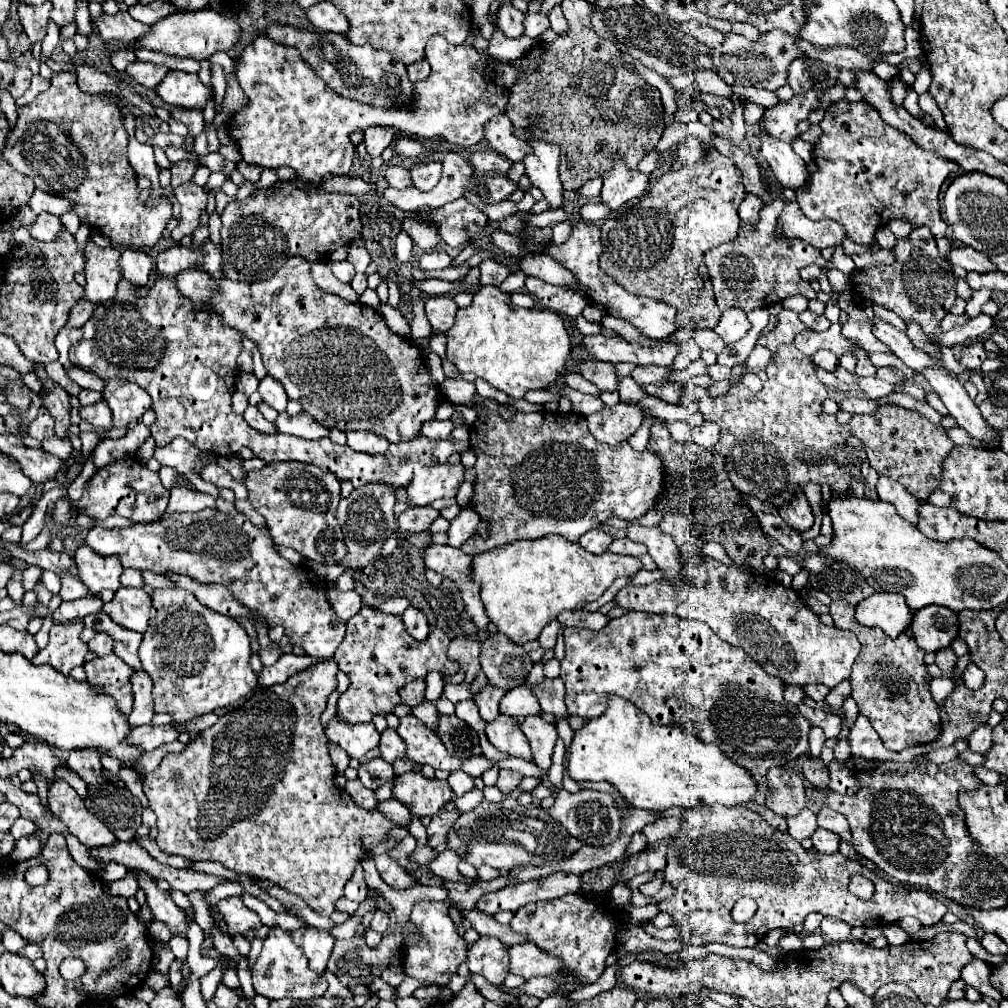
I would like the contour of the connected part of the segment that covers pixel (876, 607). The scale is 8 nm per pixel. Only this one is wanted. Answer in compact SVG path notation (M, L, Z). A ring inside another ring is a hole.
M874 593L856 605L856 619L866 627L880 627L886 635L898 637L910 627L914 611L906 605L904 595Z

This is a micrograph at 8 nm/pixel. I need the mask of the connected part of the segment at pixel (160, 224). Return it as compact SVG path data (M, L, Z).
M73 72L54 73L50 79L50 87L36 96L34 105L26 105L18 113L18 125L6 137L6 149L2 151L2 159L8 161L14 169L28 175L36 189L60 195L76 203L74 211L82 221L88 221L94 229L106 235L112 245L122 247L154 247L166 223L172 219L172 203L162 195L158 205L148 209L138 197L140 187L136 183L136 173L126 157L128 147L128 131L124 129L124 119L116 103L106 103L100 95L88 95L80 91L77 75Z

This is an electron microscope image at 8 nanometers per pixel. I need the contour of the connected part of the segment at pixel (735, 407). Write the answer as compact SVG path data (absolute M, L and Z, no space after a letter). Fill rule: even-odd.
M784 345L778 347L776 359L772 359L766 367L768 379L763 382L760 393L752 393L744 385L740 387L730 387L730 391L718 399L710 399L706 391L702 391L702 397L696 399L697 392L692 384L683 386L683 394L679 405L686 409L686 421L666 421L667 428L673 439L681 444L687 445L692 442L690 429L702 425L705 421L714 421L720 425L720 441L716 443L716 451L724 457L726 471L730 475L732 485L740 493L748 493L758 497L760 501L772 503L776 507L782 507L794 499L794 491L808 483L818 483L818 485L828 485L828 489L846 495L846 497L858 497L858 499L872 499L876 501L876 481L878 473L870 467L868 457L864 455L862 443L850 434L848 425L842 425L836 421L835 415L822 413L822 401L826 399L826 387L818 381L816 369L810 361L810 357L802 355L794 345ZM806 367L806 387L788 387L794 381L800 379L800 371ZM778 493L786 493L786 501L776 501Z

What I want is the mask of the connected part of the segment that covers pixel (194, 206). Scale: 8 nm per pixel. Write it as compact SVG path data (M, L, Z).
M184 183L174 193L176 193L176 197L180 201L180 207L182 207L180 209L182 221L172 231L172 239L176 243L180 243L182 237L192 235L192 231L200 225L200 215L208 205L208 193L194 183Z

